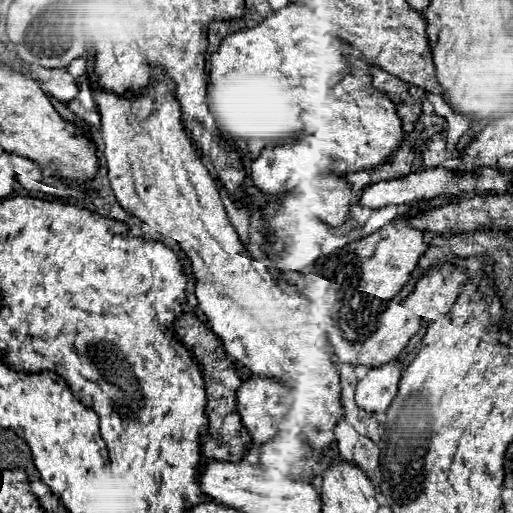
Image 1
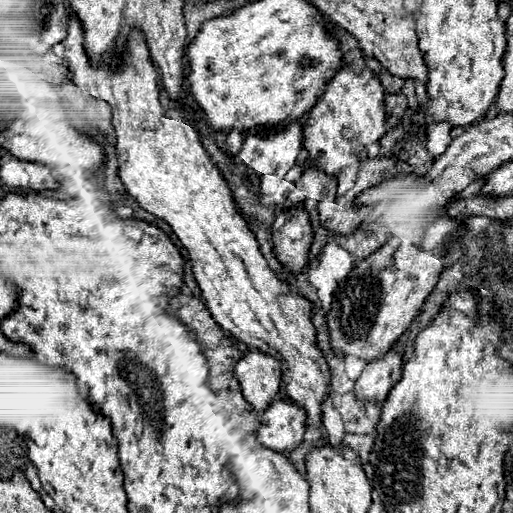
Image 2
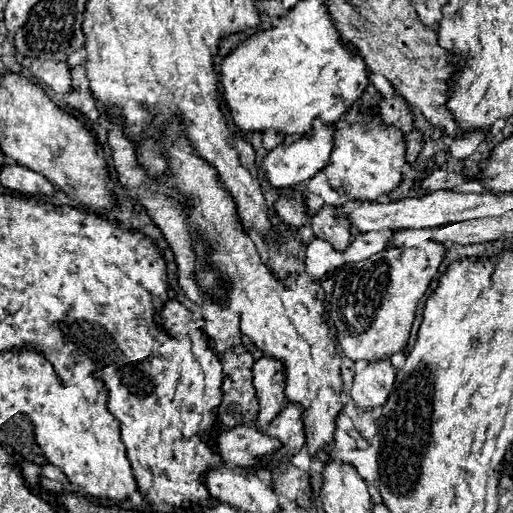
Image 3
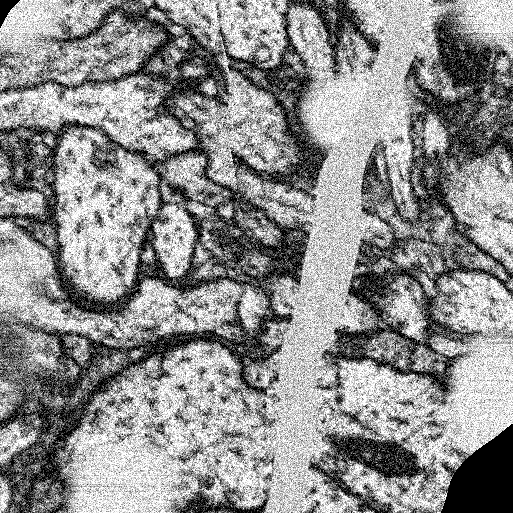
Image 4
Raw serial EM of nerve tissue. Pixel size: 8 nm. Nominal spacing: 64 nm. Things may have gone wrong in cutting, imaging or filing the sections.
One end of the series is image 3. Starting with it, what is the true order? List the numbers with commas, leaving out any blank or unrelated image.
3, 1, 2, 4

